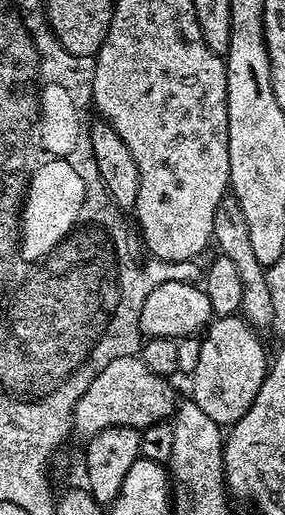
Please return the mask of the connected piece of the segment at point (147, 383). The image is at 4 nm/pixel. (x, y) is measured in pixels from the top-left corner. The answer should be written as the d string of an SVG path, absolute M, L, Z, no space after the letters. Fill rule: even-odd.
M136 355L118 357L90 381L90 389L82 393L78 405L72 410L75 434L83 437L96 435L107 427L134 427L143 429L173 418L178 406L176 391L169 380L158 373L150 373Z

